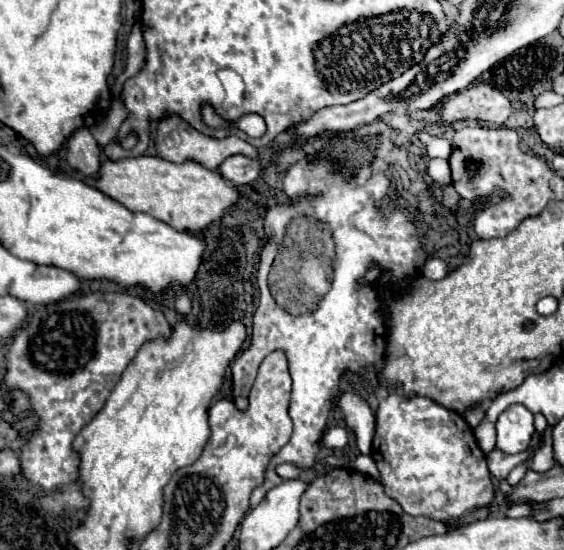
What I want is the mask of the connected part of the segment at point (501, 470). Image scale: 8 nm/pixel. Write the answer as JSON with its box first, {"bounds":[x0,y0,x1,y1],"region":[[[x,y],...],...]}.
{"bounds":[487,449,531,481],"region":[[[493,449],[489,455],[487,455],[487,465],[489,465],[489,471],[493,477],[497,477],[499,481],[505,479],[509,475],[509,471],[521,463],[527,461],[531,449],[527,449],[525,453],[517,453],[517,455],[507,455],[507,453],[501,453],[499,449]]]}

